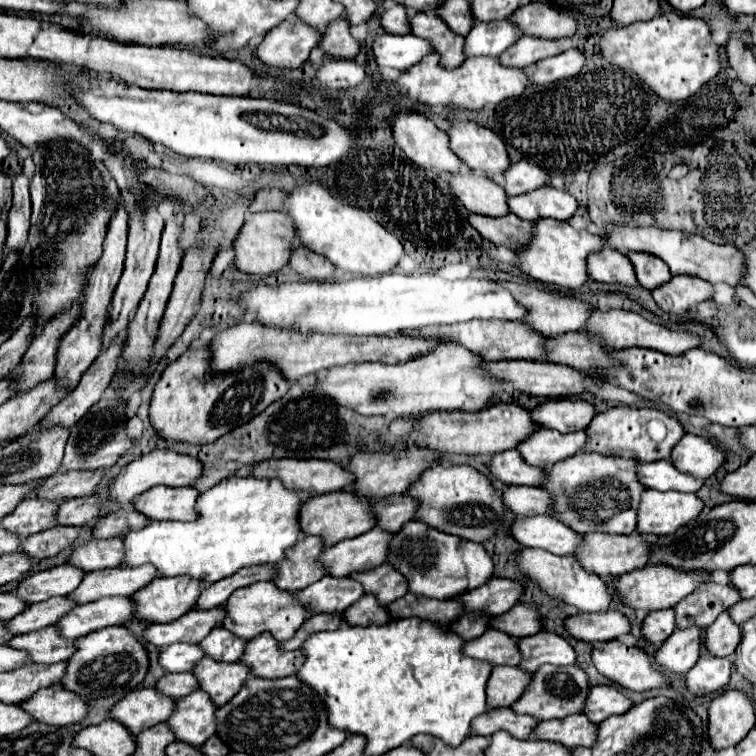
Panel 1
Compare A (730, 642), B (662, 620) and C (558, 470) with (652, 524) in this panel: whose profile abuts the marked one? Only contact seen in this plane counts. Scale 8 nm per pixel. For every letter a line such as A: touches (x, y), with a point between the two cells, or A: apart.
A: apart
B: apart
C: touches (638, 509)

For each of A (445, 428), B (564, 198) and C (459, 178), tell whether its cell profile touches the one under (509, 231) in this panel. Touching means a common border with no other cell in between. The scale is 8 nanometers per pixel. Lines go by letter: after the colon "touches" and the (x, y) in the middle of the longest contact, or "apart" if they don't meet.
A: apart
B: touches (520, 216)
C: touches (488, 215)

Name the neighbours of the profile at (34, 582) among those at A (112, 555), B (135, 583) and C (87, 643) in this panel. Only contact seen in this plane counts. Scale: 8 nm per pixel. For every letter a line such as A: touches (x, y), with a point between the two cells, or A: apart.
A: touches (77, 566)
B: touches (78, 584)
C: apart

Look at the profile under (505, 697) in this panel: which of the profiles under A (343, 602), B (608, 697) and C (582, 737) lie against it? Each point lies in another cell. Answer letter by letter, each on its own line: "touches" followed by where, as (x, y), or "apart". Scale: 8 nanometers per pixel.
A: apart
B: apart
C: apart

